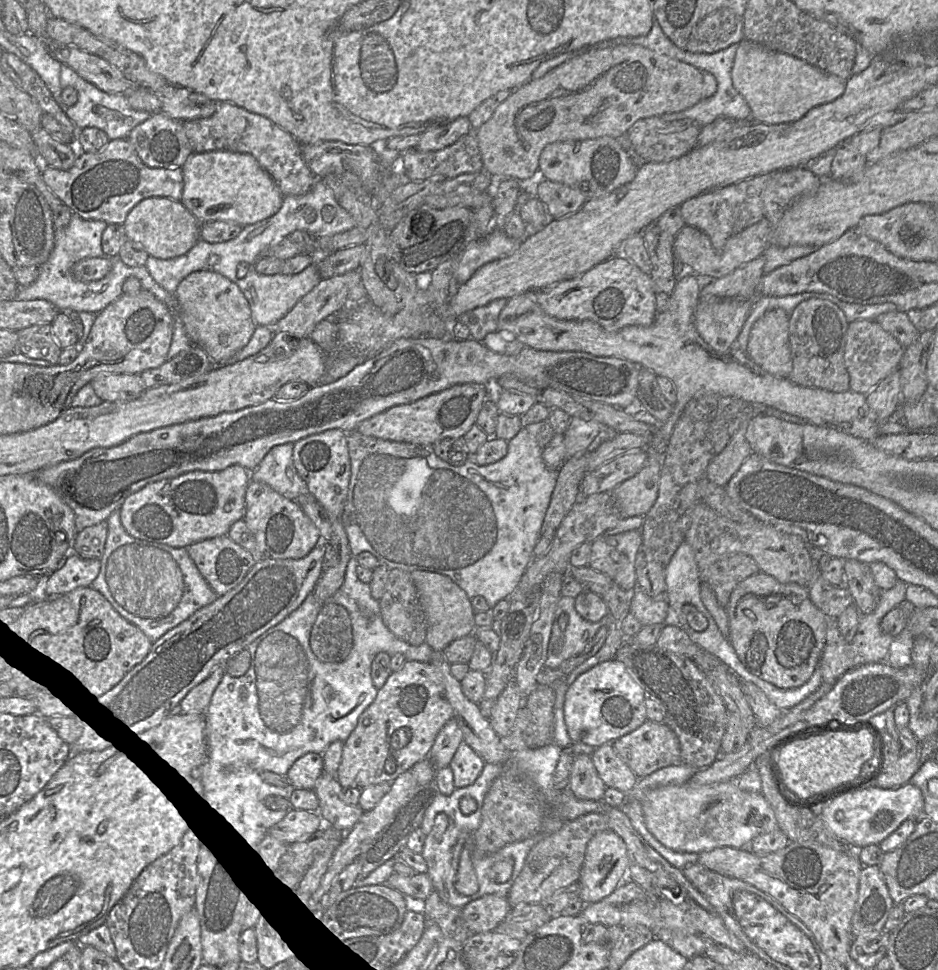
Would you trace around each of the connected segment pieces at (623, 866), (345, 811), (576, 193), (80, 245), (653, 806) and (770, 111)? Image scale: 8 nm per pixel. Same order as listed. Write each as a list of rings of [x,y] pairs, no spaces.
[[[611,829],[596,833],[586,846],[578,882],[579,898],[584,903],[590,904],[609,896],[624,881],[627,870],[627,849],[623,840]]]
[[[324,771],[317,779],[313,790],[319,799],[317,812],[327,825],[350,830],[366,812],[360,805],[349,804],[346,801],[346,789],[335,777]]]
[[[547,179],[538,186],[536,196],[553,219],[562,219],[577,212],[589,199],[579,188]]]
[[[72,213],[69,224],[55,230],[54,247],[48,260],[40,266],[40,272],[36,280],[29,286],[18,288],[16,299],[18,300],[46,300],[52,303],[59,311],[90,312],[98,314],[109,304],[118,299],[122,294],[122,286],[129,277],[139,280],[141,288],[153,294],[163,302],[171,312],[175,313],[178,302],[174,294],[170,294],[151,276],[146,266],[129,267],[120,258],[112,257],[113,264],[109,273],[100,280],[79,281],[71,275],[72,266],[85,258],[103,257],[101,240],[102,233],[107,223],[102,220],[86,220]]]
[[[735,780],[691,786],[688,782],[648,791],[641,800],[649,832],[674,851],[700,854],[716,848],[740,849],[757,836],[779,829],[775,813],[762,793],[741,790]]]
[[[742,39],[738,43],[731,77],[734,88],[751,110],[751,118],[765,124],[791,123],[801,119],[812,108],[840,97],[846,81],[794,56],[770,50]]]

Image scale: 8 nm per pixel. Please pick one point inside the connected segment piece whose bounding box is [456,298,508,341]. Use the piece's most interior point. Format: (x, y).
(480, 321)

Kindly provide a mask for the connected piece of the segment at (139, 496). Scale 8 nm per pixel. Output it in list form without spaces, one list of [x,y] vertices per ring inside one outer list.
[[[232,465],[219,472],[192,471],[175,478],[150,483],[128,496],[119,508],[120,521],[132,537],[173,548],[188,548],[202,540],[227,535],[231,526],[245,516],[246,490],[251,481],[248,470]]]

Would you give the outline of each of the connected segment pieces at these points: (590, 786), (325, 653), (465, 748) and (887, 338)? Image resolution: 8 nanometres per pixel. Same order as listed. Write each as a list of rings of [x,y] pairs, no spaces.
[[[575,755],[568,790],[579,799],[601,801],[607,788],[597,773],[592,757]]]
[[[325,603],[313,624],[310,646],[325,663],[344,661],[353,647],[352,623],[348,611],[336,603]]]
[[[463,740],[449,765],[453,771],[455,787],[471,785],[481,774],[485,764],[476,751]]]
[[[856,320],[848,324],[844,363],[849,374],[849,389],[866,395],[884,378],[898,369],[904,347],[875,320]]]

